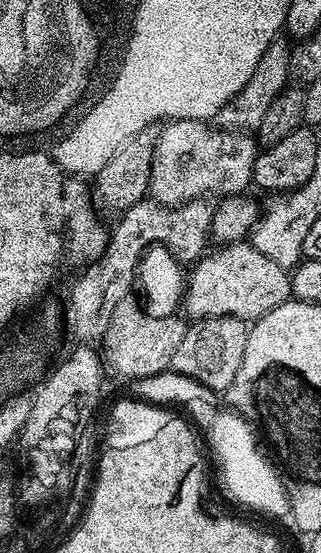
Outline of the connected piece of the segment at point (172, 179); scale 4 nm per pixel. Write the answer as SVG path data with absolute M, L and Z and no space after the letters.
M171 121L160 129L153 151L150 200L178 207L186 201L234 197L252 184L257 141L250 132L224 131L205 121Z

